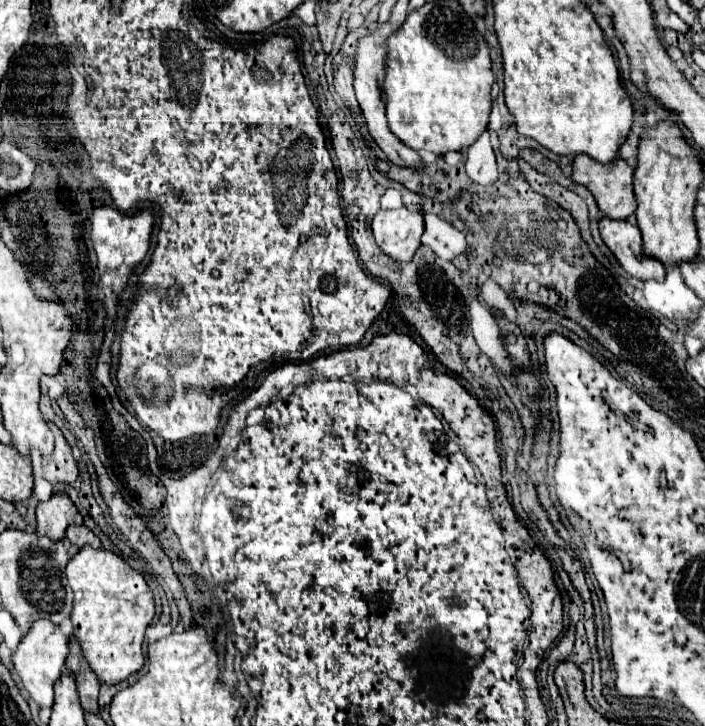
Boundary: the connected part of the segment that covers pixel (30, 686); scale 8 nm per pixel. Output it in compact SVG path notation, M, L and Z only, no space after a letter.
M36 620L30 626L30 632L22 638L18 650L12 654L12 662L22 682L22 688L30 694L30 698L38 704L40 710L52 708L54 682L62 676L66 656L68 656L68 638L50 620Z

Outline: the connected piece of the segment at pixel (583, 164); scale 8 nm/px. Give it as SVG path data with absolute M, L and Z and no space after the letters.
M578 154L574 160L574 170L572 170L572 180L578 184L584 184L596 198L598 208L604 212L604 216L614 218L614 220L626 220L630 214L636 212L636 196L634 196L634 186L632 186L632 176L634 168L626 164L624 158L614 158L608 164L596 162L588 154Z

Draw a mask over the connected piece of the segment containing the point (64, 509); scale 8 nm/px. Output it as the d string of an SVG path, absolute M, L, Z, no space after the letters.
M56 494L36 508L36 532L50 540L62 540L70 524L82 524L82 516L66 494Z

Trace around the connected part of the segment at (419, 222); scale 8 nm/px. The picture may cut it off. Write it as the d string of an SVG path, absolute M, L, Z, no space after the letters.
M406 206L398 210L380 210L372 218L372 232L382 252L394 256L394 260L408 262L420 246L424 216Z

